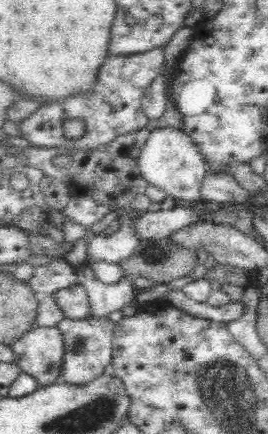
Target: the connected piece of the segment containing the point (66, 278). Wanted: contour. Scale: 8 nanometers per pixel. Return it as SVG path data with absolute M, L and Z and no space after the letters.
M52 260L50 263L36 267L28 284L36 291L39 301L56 291L71 287L78 283L78 275L74 266L64 260Z

